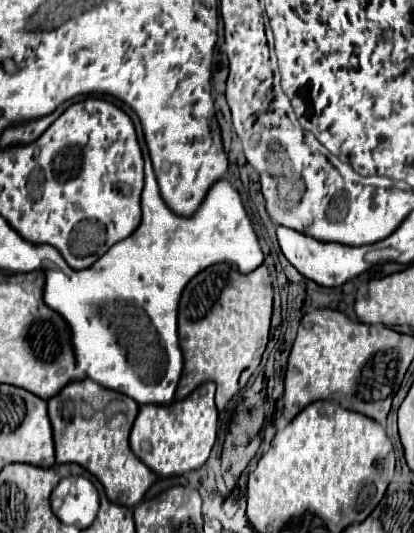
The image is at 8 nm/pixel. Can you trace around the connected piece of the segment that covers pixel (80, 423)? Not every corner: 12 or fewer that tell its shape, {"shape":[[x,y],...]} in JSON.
{"shape":[[90,378],[48,400],[56,462],[108,500],[156,480],[128,446],[138,404]]}

